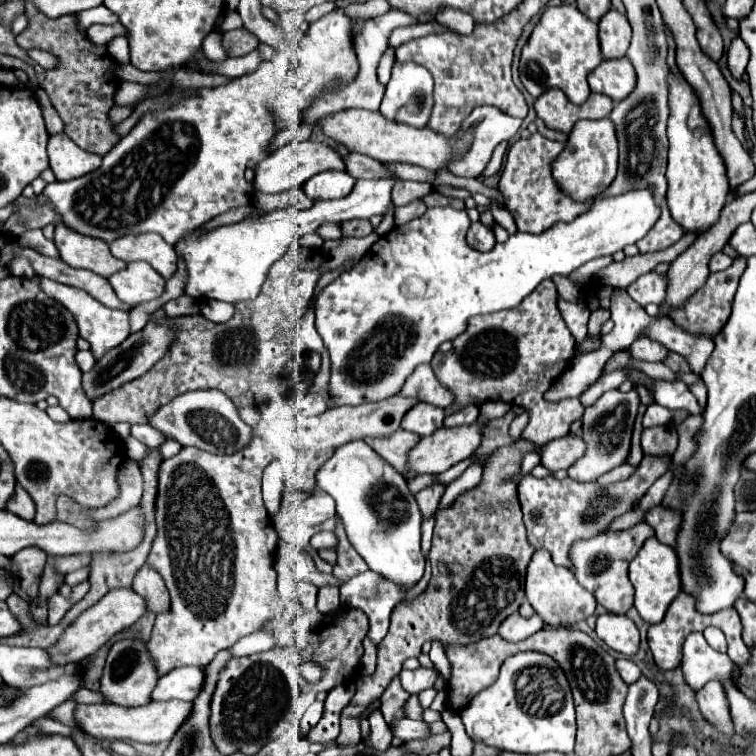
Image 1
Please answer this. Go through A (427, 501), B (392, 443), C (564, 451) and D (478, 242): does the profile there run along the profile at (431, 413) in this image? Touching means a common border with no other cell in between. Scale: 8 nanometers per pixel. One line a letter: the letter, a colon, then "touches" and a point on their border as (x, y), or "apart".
A: apart
B: touches (410, 431)
C: apart
D: apart

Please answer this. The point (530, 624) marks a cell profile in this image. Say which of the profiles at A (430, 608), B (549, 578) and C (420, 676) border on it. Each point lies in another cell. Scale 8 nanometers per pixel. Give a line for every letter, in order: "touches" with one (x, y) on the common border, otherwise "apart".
A: touches (504, 620)
B: touches (541, 618)
C: apart

